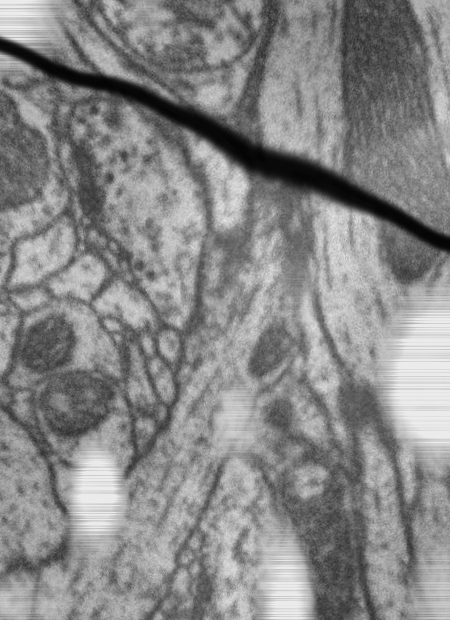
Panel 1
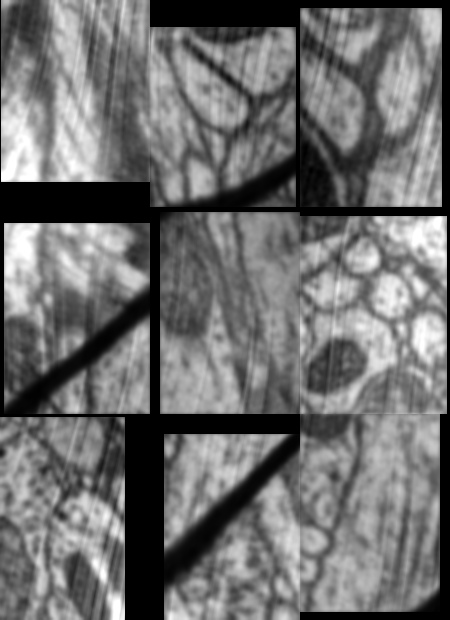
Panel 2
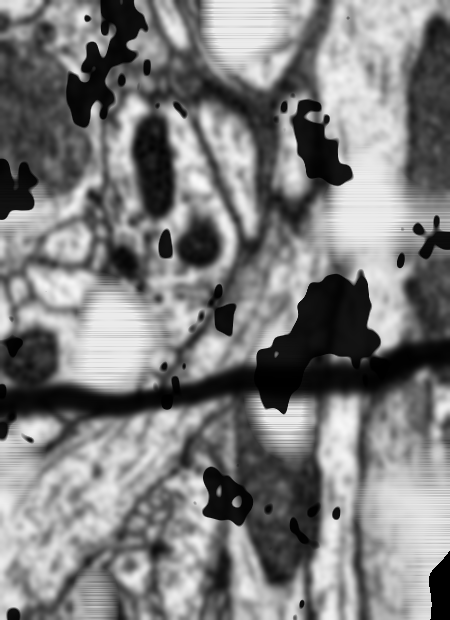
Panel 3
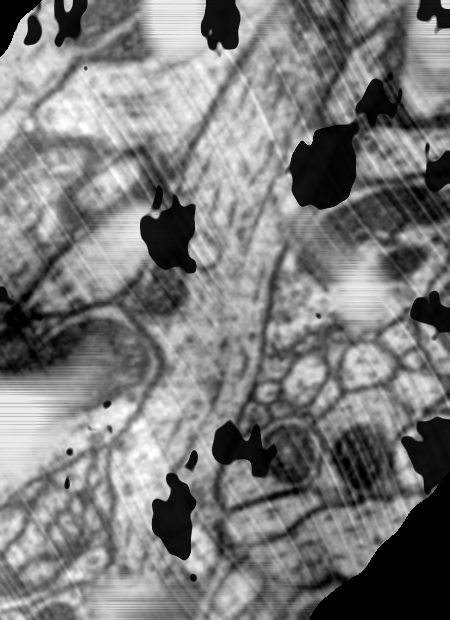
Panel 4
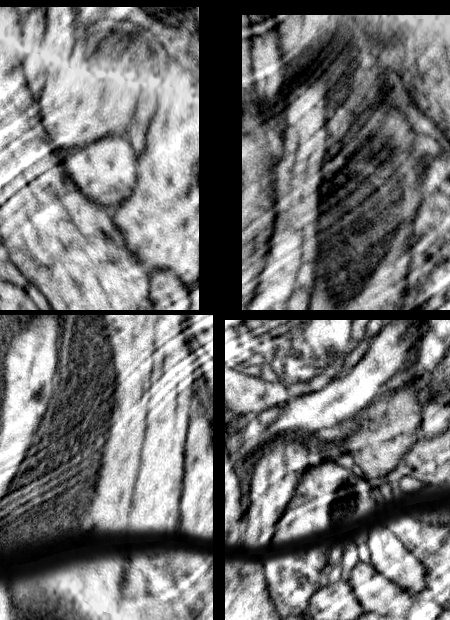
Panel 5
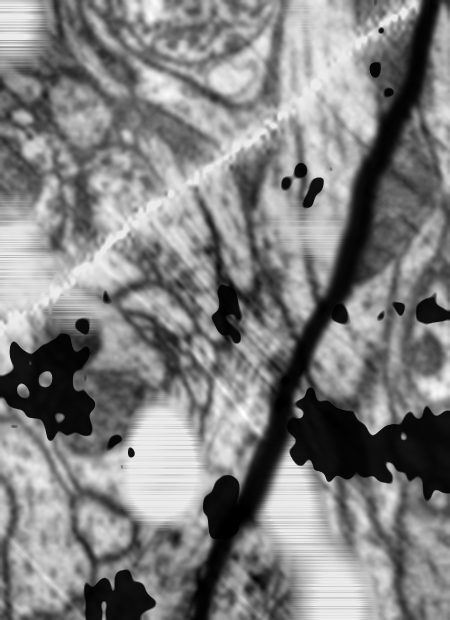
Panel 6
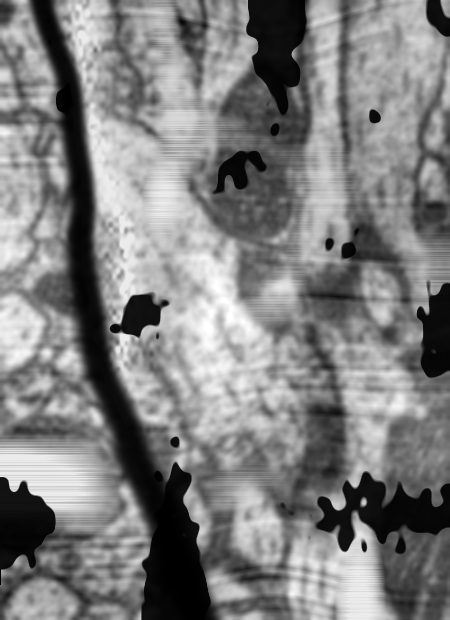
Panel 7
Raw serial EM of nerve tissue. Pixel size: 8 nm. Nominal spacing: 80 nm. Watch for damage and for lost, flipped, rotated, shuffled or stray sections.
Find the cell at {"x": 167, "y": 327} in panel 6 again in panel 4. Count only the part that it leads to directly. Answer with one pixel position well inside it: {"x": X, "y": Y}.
{"x": 362, "y": 364}

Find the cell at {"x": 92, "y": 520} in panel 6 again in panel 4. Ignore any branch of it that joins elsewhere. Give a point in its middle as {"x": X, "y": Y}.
{"x": 262, "y": 519}

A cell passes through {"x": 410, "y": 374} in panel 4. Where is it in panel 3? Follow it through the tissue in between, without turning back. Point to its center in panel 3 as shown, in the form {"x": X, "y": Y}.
{"x": 59, "y": 287}

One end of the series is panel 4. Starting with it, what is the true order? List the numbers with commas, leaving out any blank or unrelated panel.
4, 2, 7, 3, 5, 1, 6

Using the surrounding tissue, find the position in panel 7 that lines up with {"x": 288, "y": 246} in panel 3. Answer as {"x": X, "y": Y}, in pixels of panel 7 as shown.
{"x": 248, "y": 417}

